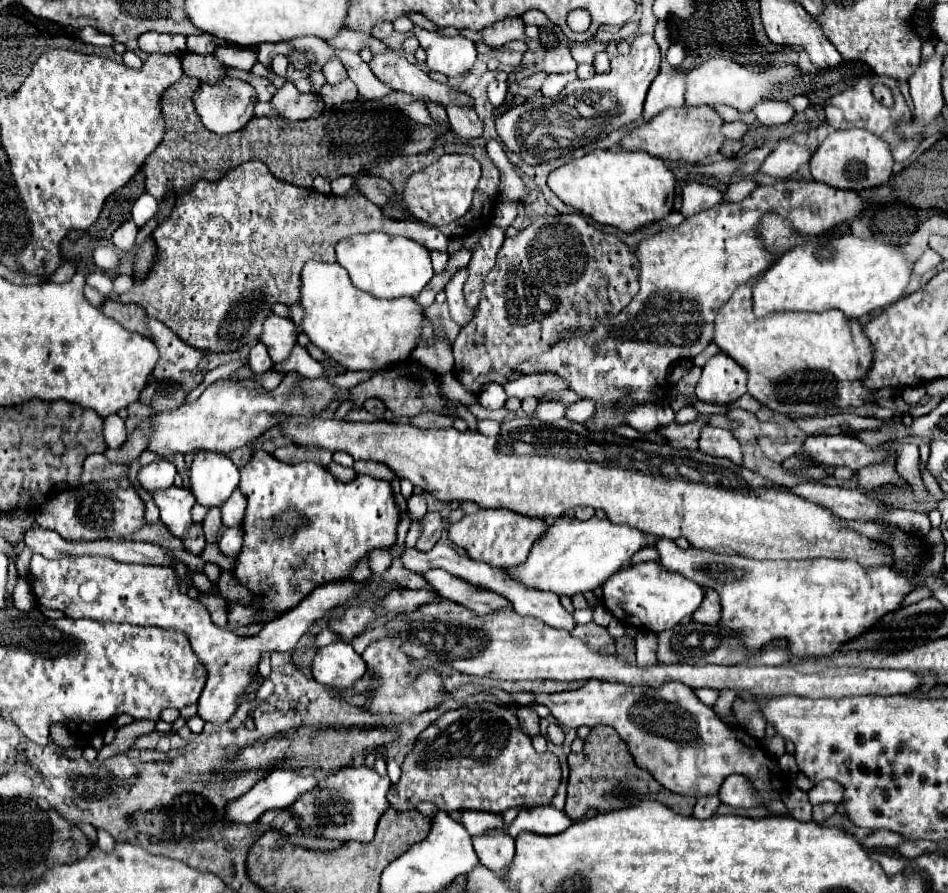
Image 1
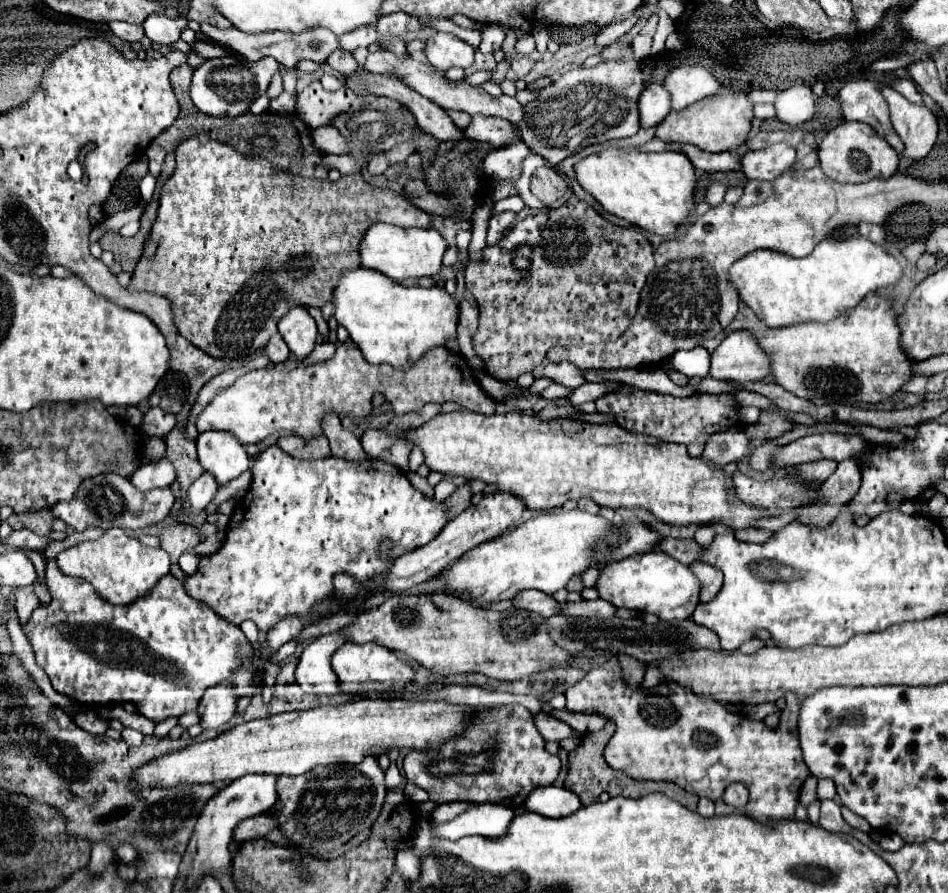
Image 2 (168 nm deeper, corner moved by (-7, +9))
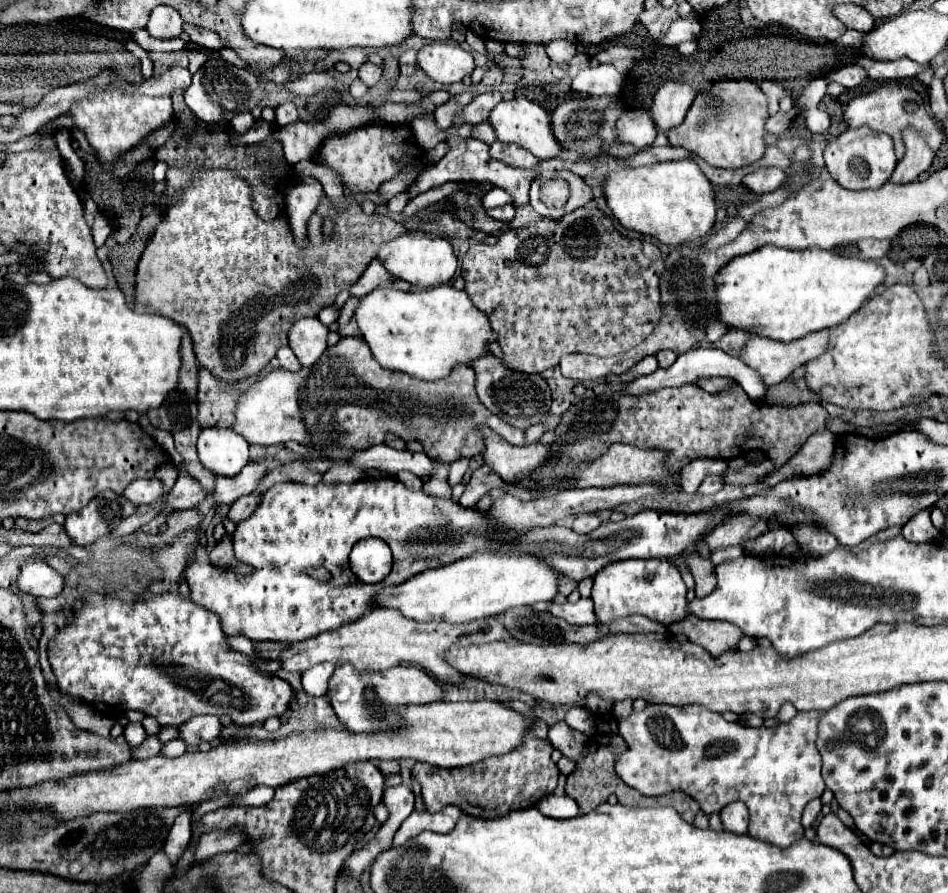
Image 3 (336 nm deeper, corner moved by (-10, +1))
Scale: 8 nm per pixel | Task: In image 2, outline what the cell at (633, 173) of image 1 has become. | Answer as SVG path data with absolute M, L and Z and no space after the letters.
M607 148L583 158L577 166L579 184L595 196L595 200L609 212L647 232L669 236L687 222L695 210L693 192L697 186L695 168L681 152L621 152Z

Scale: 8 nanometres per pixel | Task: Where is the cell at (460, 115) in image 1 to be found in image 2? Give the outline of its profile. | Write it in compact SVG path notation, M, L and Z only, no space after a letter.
M473 116L473 122L465 128L465 134L477 142L487 142L491 146L509 146L515 138L515 126L503 118L481 118Z

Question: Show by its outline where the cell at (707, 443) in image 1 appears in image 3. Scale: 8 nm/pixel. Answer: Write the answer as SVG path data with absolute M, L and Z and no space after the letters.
M706 476L704 482L700 484L698 492L700 494L716 494L722 486L724 486L724 478L722 476Z

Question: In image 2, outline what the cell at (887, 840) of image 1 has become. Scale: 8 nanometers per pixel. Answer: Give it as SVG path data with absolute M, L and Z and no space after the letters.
M841 806L841 814L843 814L843 818L845 818L853 828L859 828L861 832L869 832L869 830L871 830L871 826L869 826L859 814L853 814L849 808Z

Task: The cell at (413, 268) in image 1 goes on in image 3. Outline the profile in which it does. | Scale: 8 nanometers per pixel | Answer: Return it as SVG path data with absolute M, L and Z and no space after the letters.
M416 232L416 234L402 234L396 240L384 242L378 250L378 260L384 264L384 268L400 278L406 280L418 288L432 288L432 286L440 286L448 280L454 278L456 268L458 268L458 260L452 252L452 244L436 234L426 234L426 232Z

